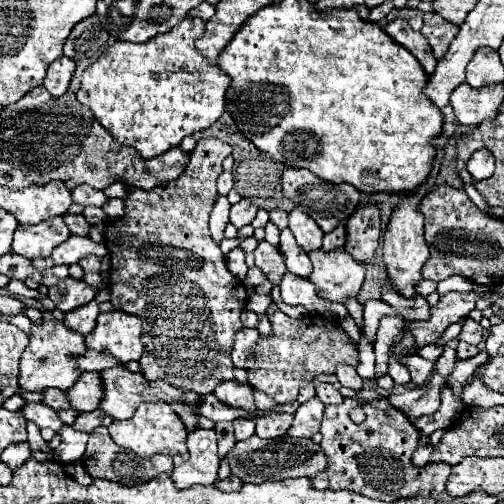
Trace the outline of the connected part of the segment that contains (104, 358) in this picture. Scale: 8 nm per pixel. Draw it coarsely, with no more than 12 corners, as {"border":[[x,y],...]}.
{"border":[[90,351],[80,357],[82,371],[120,367],[112,355]]}

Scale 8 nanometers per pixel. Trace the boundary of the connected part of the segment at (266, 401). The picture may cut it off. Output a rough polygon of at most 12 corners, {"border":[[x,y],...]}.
{"border":[[254,390],[255,405],[262,411],[277,404],[264,392]]}

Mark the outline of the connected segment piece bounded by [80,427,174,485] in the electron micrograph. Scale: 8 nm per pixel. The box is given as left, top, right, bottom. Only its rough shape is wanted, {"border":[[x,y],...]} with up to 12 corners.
{"border":[[108,427],[90,433],[80,465],[120,485],[172,473],[172,457],[136,457]]}

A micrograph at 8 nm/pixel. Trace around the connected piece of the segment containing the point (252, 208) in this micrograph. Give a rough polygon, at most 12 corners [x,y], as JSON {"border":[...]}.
{"border":[[248,199],[230,207],[236,229],[254,221],[258,207]]}

